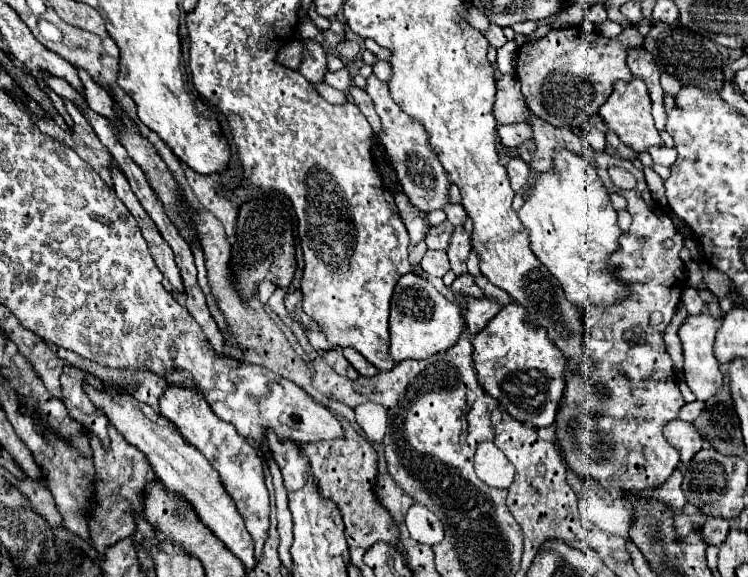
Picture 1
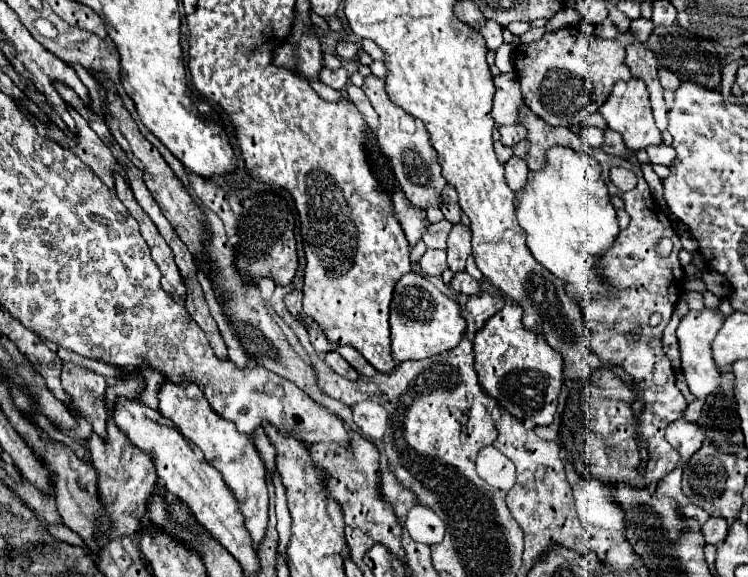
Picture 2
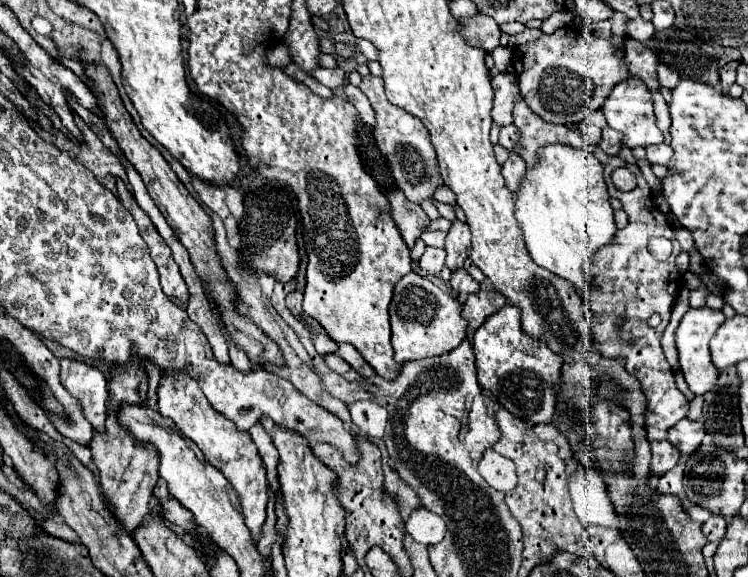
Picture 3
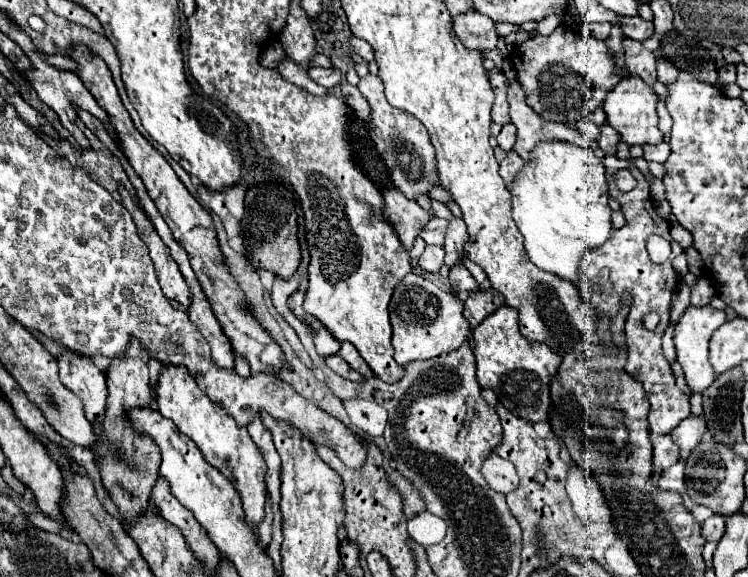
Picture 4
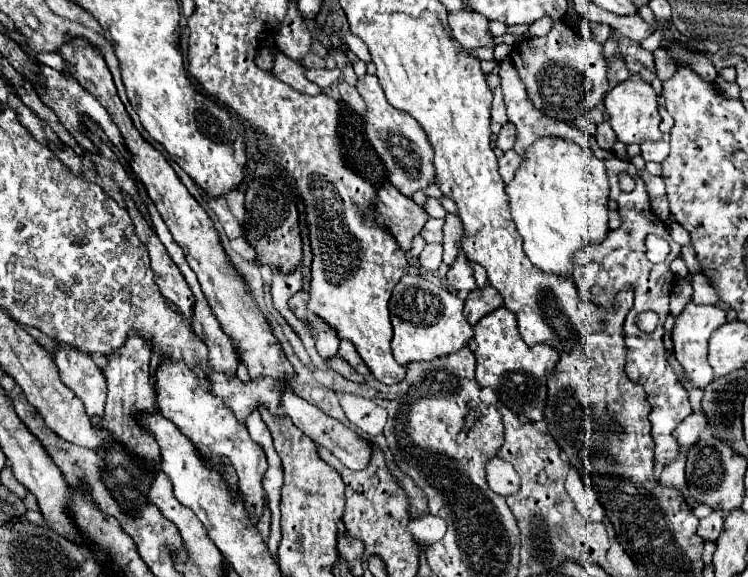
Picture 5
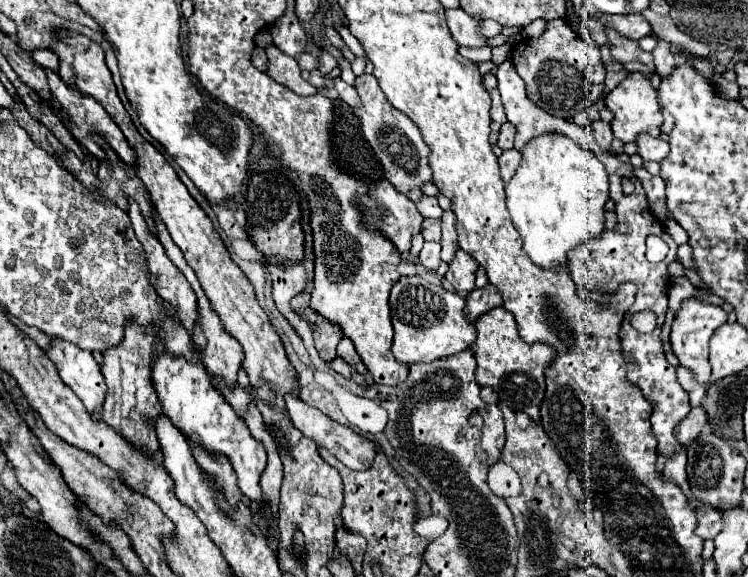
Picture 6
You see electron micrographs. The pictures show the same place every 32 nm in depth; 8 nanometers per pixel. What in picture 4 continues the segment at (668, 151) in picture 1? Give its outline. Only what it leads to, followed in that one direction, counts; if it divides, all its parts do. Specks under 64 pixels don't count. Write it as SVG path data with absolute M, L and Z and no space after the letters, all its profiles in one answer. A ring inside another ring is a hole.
M668 142L644 144L642 150L644 150L644 158L648 162L660 162L660 164L664 164L664 160L668 160L668 154L670 154L670 144Z

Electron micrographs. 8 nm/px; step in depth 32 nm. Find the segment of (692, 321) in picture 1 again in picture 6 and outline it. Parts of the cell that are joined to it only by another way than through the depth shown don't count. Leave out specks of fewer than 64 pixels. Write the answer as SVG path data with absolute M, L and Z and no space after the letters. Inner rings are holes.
M686 298L680 306L680 310L674 316L672 322L672 330L670 330L670 342L672 342L672 350L676 354L676 358L680 360L682 366L690 368L694 372L694 376L698 378L698 382L706 384L710 382L710 362L708 362L708 342L712 338L712 334L726 322L726 312L720 306L708 304L708 302L700 302L698 298Z

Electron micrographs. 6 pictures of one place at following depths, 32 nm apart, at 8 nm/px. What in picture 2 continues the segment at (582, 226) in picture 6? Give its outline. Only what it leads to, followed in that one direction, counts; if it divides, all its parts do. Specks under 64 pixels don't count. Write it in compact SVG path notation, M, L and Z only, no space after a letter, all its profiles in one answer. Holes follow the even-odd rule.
M566 146L548 148L546 166L528 174L516 206L516 218L526 232L526 244L534 260L562 278L570 296L582 300L584 292L612 292L604 288L600 276L590 270L620 232L616 212L600 176L600 164L594 156Z

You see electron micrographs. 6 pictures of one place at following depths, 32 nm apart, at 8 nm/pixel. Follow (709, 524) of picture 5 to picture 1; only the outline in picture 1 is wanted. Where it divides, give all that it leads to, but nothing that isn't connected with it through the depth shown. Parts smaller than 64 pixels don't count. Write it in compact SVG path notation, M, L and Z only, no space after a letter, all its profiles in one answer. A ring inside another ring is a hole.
M708 518L706 524L702 526L702 538L706 544L722 544L728 536L728 530L730 530L730 522L728 520L720 520L720 518Z

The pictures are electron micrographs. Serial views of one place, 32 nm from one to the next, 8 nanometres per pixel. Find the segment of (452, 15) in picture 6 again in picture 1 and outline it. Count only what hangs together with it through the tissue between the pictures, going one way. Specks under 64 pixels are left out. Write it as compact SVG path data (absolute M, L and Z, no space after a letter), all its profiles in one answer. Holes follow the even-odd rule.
M490 24L490 28L484 32L484 36L486 36L488 44L490 44L490 46L494 46L494 48L500 48L500 46L504 46L504 44L506 44L506 38L504 38L502 28L500 28L500 26L496 26L496 24Z

